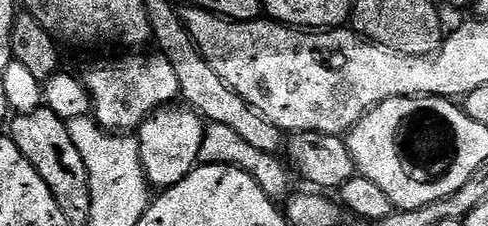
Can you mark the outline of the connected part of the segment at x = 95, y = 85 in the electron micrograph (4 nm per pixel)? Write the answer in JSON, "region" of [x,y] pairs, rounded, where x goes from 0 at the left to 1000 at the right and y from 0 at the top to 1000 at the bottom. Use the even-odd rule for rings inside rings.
{"region":[[[256,230],[250,257],[207,274],[170,327],[174,403],[186,438],[186,504],[209,575],[273,584],[332,469],[361,456],[371,429],[367,354],[350,279],[330,239]]]}

